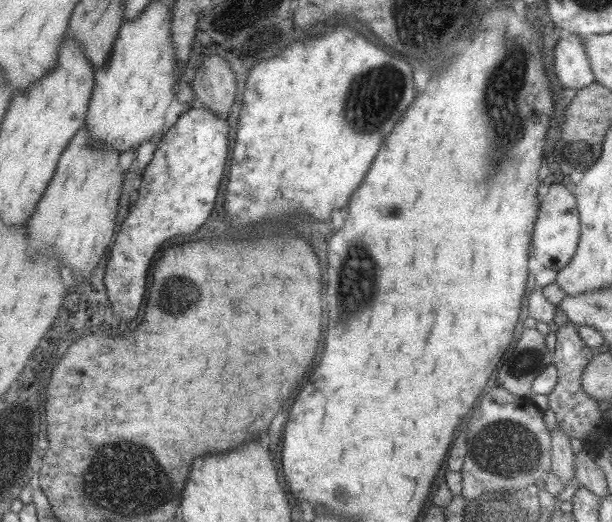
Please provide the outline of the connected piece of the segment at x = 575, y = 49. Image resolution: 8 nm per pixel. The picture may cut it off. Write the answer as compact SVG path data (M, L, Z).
M571 33L566 39L560 39L554 46L553 56L552 70L563 88L577 91L595 81L582 37Z

